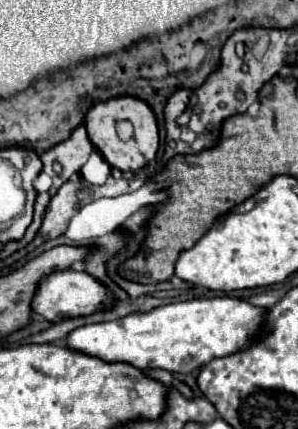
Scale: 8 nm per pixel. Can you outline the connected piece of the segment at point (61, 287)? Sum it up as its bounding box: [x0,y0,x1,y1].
[31,269,111,323]

